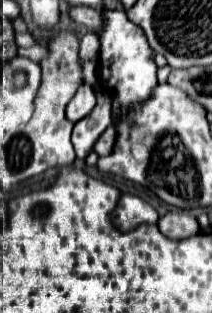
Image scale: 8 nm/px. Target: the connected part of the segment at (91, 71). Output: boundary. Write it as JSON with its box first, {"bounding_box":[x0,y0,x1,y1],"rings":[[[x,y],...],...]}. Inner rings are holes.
{"bounding_box":[83,60,97,84],"rings":[[[97,60],[83,62],[83,80],[87,84],[97,84]]]}

